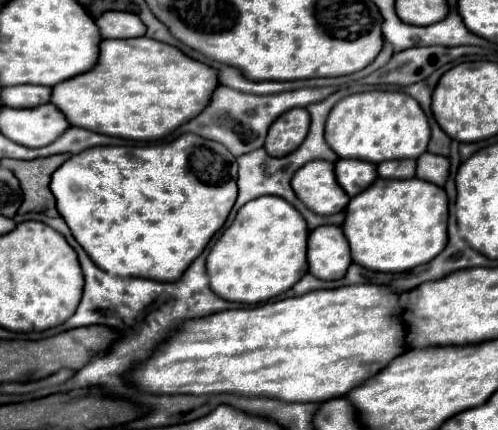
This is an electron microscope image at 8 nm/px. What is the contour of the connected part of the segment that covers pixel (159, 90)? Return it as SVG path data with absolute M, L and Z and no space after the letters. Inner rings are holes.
M140 36L132 40L104 40L98 66L64 84L56 84L52 102L66 114L72 126L118 138L156 140L196 118L208 106L216 84L220 84L218 70L188 58L176 46Z

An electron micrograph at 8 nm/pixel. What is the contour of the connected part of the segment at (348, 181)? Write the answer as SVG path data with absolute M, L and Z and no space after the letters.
M336 160L334 172L338 184L346 190L348 196L360 194L378 178L376 166L368 166L368 162L356 162L356 160Z

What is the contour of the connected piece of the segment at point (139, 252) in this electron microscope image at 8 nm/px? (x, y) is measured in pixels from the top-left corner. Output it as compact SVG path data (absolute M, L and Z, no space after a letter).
M182 134L168 144L156 144L156 146L96 146L92 150L84 150L84 154L76 154L76 156L68 158L52 174L50 190L56 196L58 212L66 220L68 228L72 230L72 236L88 252L88 256L96 262L96 266L100 266L104 272L108 272L112 276L136 276L136 278L152 278L152 280L160 280L160 282L162 280L174 282L176 278L180 278L184 274L184 270L194 262L194 258L200 256L200 252L204 250L208 240L214 236L214 232L220 230L222 224L226 222L226 218L236 202L236 196L238 196L236 170L238 170L236 158L230 154L228 148L220 146L218 142L204 140L196 134Z

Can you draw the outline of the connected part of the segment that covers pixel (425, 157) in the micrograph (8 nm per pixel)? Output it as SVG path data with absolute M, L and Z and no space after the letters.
M424 152L418 160L416 160L416 178L432 182L436 186L444 186L446 178L448 178L448 170L450 170L450 162L446 156L436 156L430 152Z

